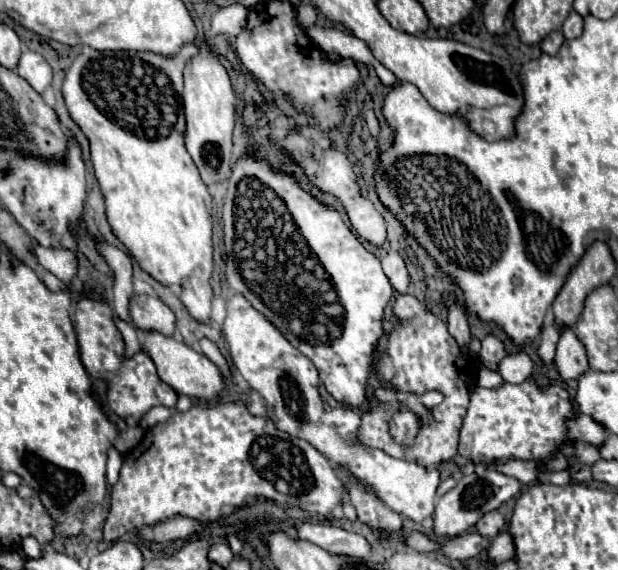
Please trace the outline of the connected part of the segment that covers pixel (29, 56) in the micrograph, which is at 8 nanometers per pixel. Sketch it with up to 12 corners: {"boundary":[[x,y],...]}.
{"boundary":[[39,52],[21,54],[17,74],[37,92],[51,84],[53,70]]}

